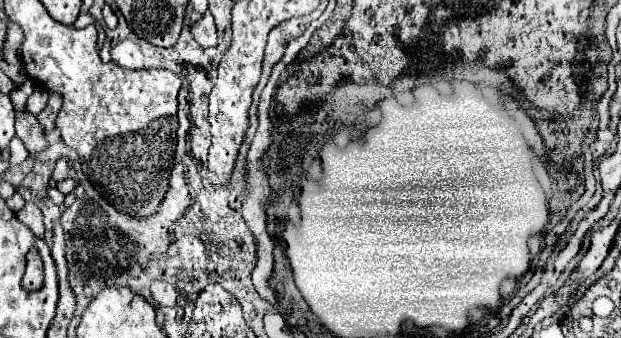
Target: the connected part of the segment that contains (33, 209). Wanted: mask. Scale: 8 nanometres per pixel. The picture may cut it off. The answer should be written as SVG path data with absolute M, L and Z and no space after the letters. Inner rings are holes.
M27 201L25 207L17 213L17 219L21 223L25 223L37 237L43 237L45 233L45 225L43 225L43 215L39 211L39 207L33 201Z

